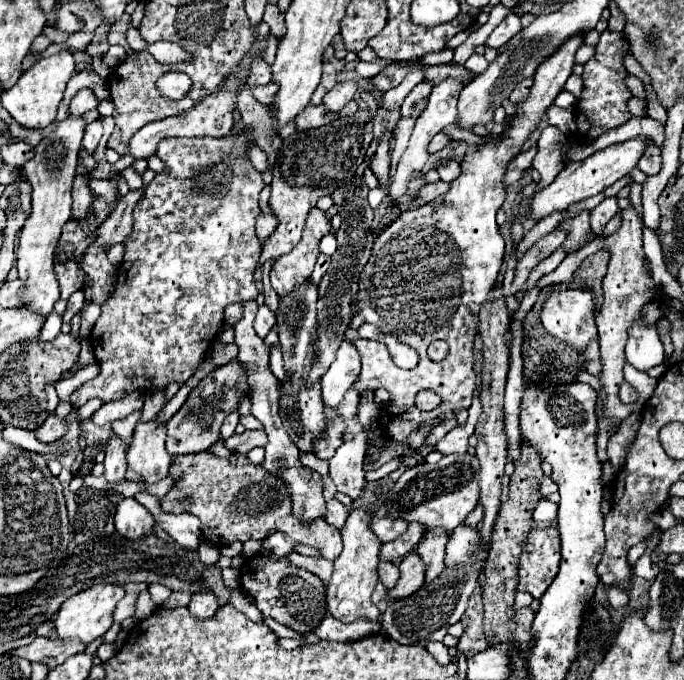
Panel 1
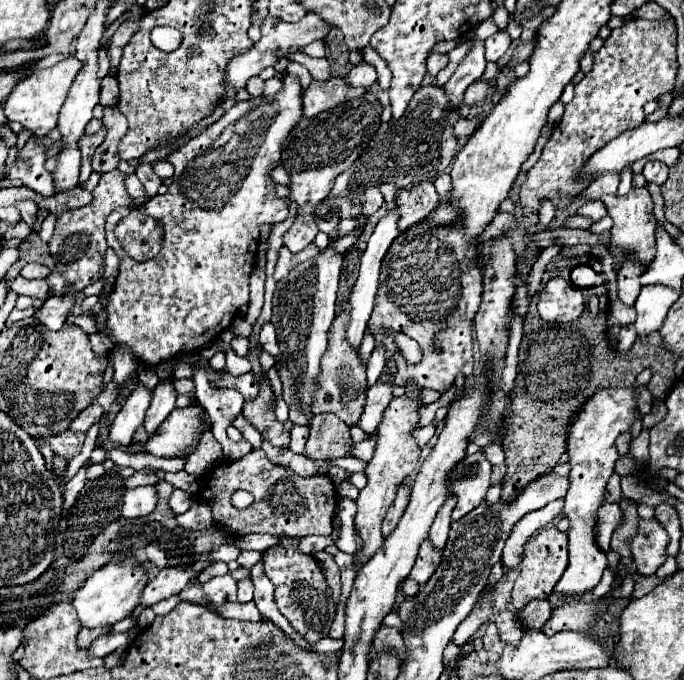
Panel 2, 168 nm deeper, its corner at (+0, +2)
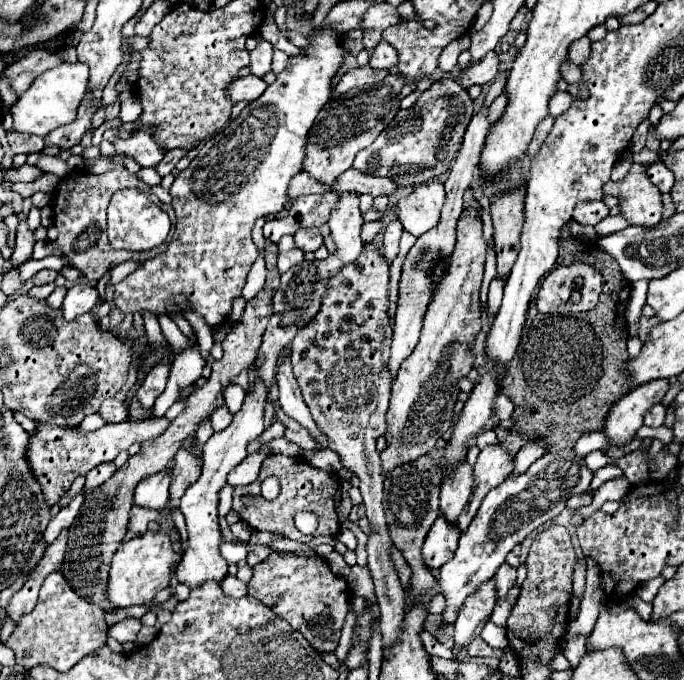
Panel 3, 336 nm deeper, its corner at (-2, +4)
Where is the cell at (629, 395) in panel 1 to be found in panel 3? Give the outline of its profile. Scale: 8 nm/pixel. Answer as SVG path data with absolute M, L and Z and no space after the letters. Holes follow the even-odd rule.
M655 404L647 414L645 414L645 426L651 428L659 428L665 420L665 406L663 404Z

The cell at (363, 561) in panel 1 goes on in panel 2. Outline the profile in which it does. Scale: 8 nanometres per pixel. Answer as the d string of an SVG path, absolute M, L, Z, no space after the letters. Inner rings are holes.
M407 382L405 394L393 398L391 404L387 406L387 410L383 412L383 422L379 424L379 430L377 430L375 454L363 470L363 474L367 476L367 486L359 492L359 500L357 500L355 528L357 528L359 536L363 538L363 550L361 550L359 556L355 556L355 566L357 568L361 568L381 548L381 544L383 544L381 522L385 518L385 512L387 512L391 500L395 498L397 486L411 474L411 470L419 462L421 448L417 446L417 440L411 436L411 432L415 428L421 428L421 424L419 424L419 408L421 406L423 406L421 388L411 386L411 382Z

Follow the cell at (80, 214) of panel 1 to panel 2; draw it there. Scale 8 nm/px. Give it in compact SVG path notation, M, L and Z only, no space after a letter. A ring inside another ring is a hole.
M103 124L97 134L93 134L93 136L83 136L83 138L79 140L79 148L81 148L81 176L79 176L79 180L81 180L81 182L85 182L85 180L91 176L91 172L93 172L93 170L91 170L91 158L93 158L93 154L95 154L95 148L103 142L105 134L107 134L107 128L105 128L105 124Z

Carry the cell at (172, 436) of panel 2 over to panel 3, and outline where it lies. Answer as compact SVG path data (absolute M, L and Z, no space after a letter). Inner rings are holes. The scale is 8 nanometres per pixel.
M149 418L143 422L119 422L119 424L105 424L99 430L93 430L89 434L79 434L77 428L57 428L57 426L37 426L37 434L31 436L29 442L29 466L33 466L33 474L37 480L41 480L43 494L47 502L53 506L65 490L69 490L71 482L77 478L77 474L87 474L101 462L111 462L117 454L125 452L131 444L143 444L149 440L159 438L171 420L163 418Z

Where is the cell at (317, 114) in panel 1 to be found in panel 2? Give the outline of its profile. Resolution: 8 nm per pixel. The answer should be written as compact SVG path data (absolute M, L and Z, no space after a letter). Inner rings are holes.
M331 76L327 82L311 82L311 86L305 90L303 96L303 112L305 116L316 116L317 114L343 102L345 98L349 98L353 92L347 86L345 78L339 76Z

